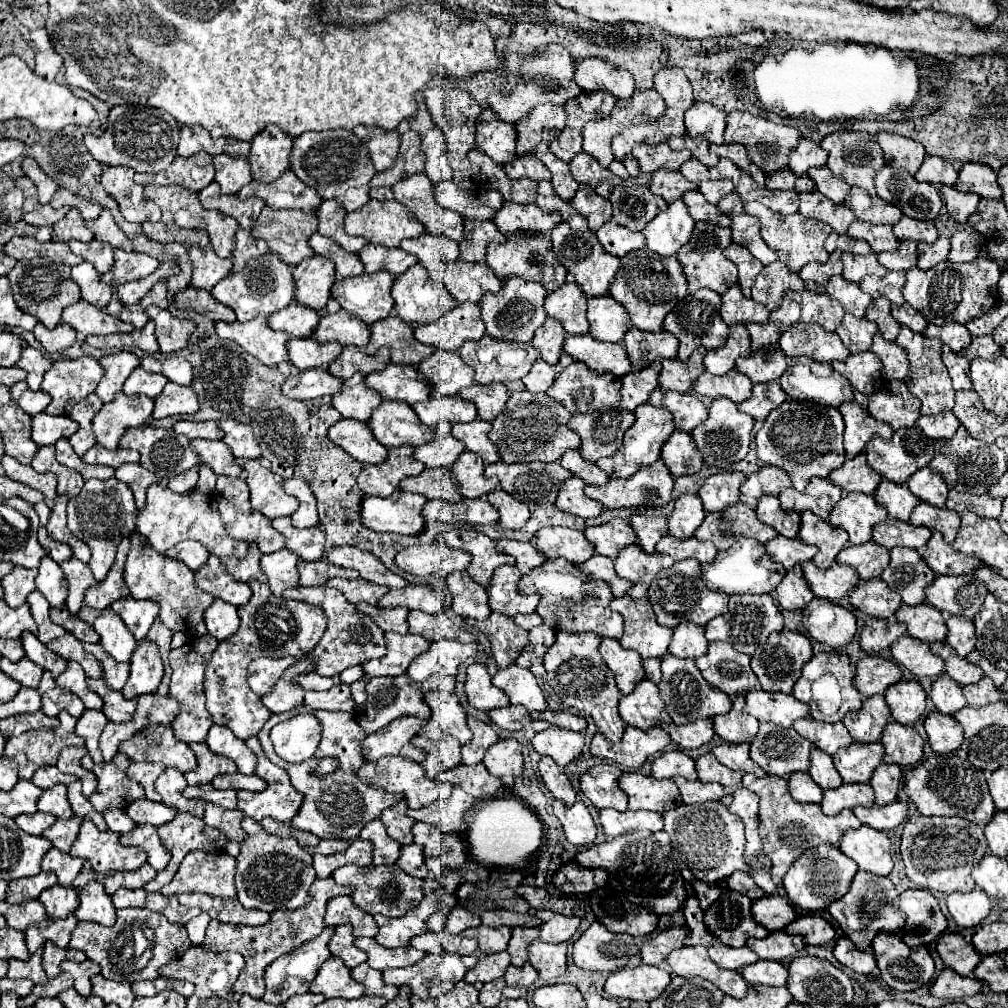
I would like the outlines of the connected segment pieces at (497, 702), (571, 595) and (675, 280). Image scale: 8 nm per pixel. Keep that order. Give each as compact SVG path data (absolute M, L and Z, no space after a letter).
M471 664L467 668L465 694L473 708L479 708L485 712L509 704L507 694L491 684L491 676L483 664Z
M549 558L531 574L523 576L519 580L519 592L541 594L537 612L555 632L595 632L601 638L621 638L623 634L623 616L609 608L609 602L613 600L609 584L591 578L589 574L583 574L575 564L567 562L565 558Z
M633 250L621 258L615 280L609 286L609 294L627 308L635 328L643 332L663 330L663 318L673 310L677 298L687 296L687 278L675 258L653 254L651 250Z

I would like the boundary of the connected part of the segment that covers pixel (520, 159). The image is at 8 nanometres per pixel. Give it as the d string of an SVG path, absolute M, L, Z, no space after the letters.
M515 154L515 158L511 162L507 162L503 166L505 174L509 178L531 178L535 182L541 182L541 180L549 180L551 178L551 172L543 166L543 162L535 156L535 154Z

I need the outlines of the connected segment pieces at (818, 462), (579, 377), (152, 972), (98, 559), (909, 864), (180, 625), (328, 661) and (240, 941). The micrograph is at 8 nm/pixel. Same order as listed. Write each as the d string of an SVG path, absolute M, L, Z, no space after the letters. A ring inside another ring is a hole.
M787 398L765 418L761 430L757 432L757 456L761 464L783 468L789 474L793 486L803 490L813 476L827 478L831 470L843 466L843 428L843 418L837 408Z
M573 362L563 370L563 374L557 376L553 386L547 390L551 398L561 402L567 410L571 410L573 418L569 420L569 428L581 436L581 448L579 452L589 462L597 462L603 456L615 454L619 450L625 430L635 422L635 414L621 408L621 378L613 374L597 374L593 370L587 370L583 362ZM565 386L583 386L577 390L565 392Z
M123 908L123 910L117 910L117 922L111 928L101 926L97 922L77 922L77 926L73 930L73 936L71 936L71 942L69 942L69 948L83 950L89 960L101 964L101 974L105 978L117 980L117 982L129 982L129 984L135 982L135 980L159 978L159 968L163 964L167 964L169 960L181 958L189 946L191 946L191 942L187 938L185 926L173 924L163 914L151 912L147 908Z
M89 478L81 488L81 492L69 500L67 504L69 530L77 538L89 544L91 548L89 566L97 582L101 582L107 576L111 564L115 562L115 552L119 542L131 536L131 532L135 530L135 512L137 508L135 508L135 498L131 494L131 488L119 482L117 478L107 478L107 480Z
M919 814L909 818L903 828L901 858L905 862L907 878L929 892L971 892L975 888L971 872L987 852L989 846L983 828L957 816L939 818Z
M141 534L131 536L131 550L125 562L125 582L133 594L133 598L155 598L161 606L159 618L165 626L169 626L173 632L181 630L187 632L197 626L197 622L203 620L205 610L211 606L213 596L205 594L195 586L193 572L181 562L167 554L161 554L151 548L147 538Z
M297 586L297 588L285 590L283 596L289 600L303 600L309 604L323 606L323 610L327 614L327 630L311 652L311 658L315 658L315 662L317 662L317 670L315 670L317 674L337 676L341 670L345 670L349 666L363 664L367 660L385 656L387 648L385 648L383 630L373 622L373 618L361 614L339 590L329 588L329 586L307 586L307 588Z
M331 876L329 878L317 878L309 890L311 902L307 902L305 906L295 908L295 910L279 908L271 914L271 920L263 926L223 924L219 920L211 920L207 926L207 936L203 940L203 948L207 948L207 950L235 950L235 952L243 954L245 956L245 968L241 970L241 976L237 978L233 990L235 990L235 994L249 994L253 998L263 998L263 994L265 994L265 980L263 980L265 968L273 960L277 960L279 956L291 952L301 942L307 942L307 940L319 936L321 930L325 928L323 916L325 916L325 906L329 902L329 898L343 896L343 894L349 896L349 894L353 894L353 890L355 890L355 886L341 886Z

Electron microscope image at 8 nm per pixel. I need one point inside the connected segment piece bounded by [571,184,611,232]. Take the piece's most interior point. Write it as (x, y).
(597, 209)

